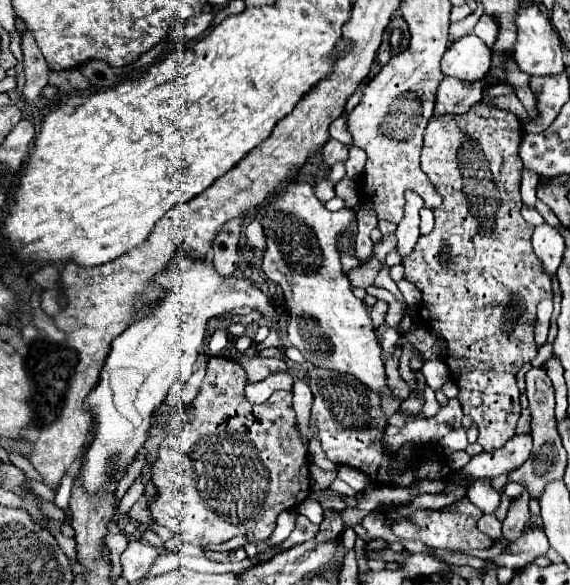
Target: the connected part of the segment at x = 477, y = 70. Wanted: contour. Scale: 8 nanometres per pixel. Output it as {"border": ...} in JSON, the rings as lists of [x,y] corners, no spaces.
{"border":[[[474,34],[456,40],[442,56],[442,72],[460,80],[478,80],[490,68],[490,48]]]}

